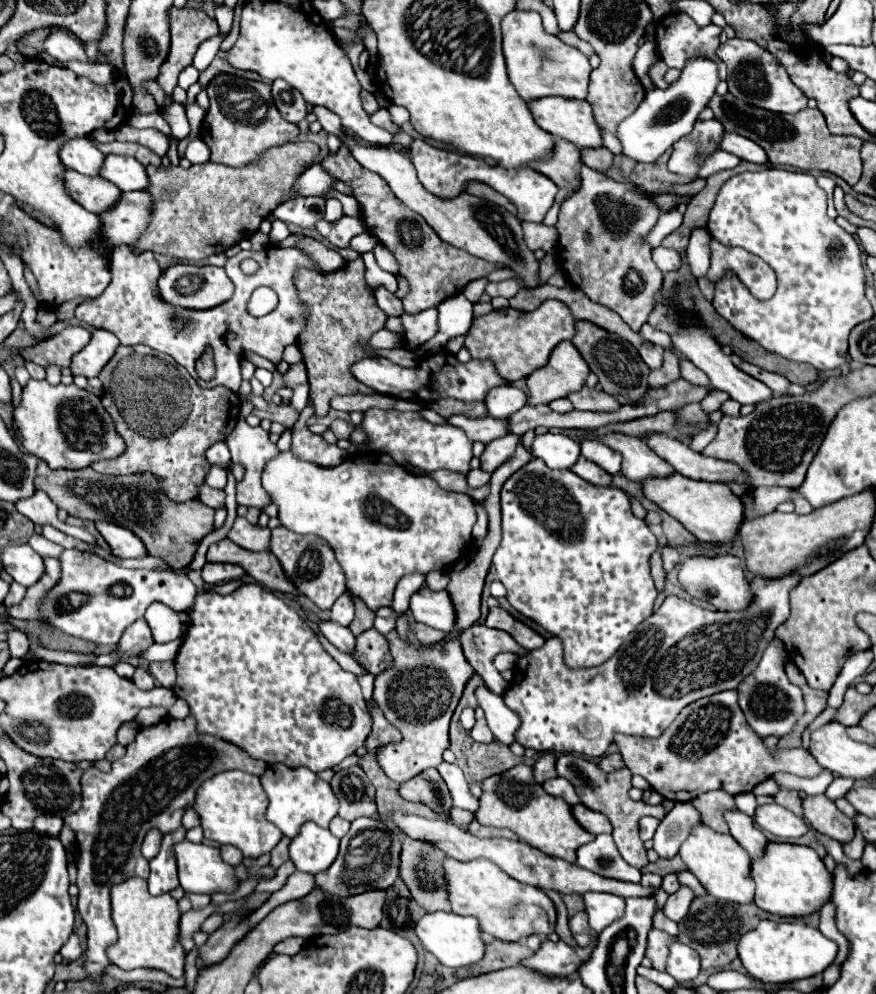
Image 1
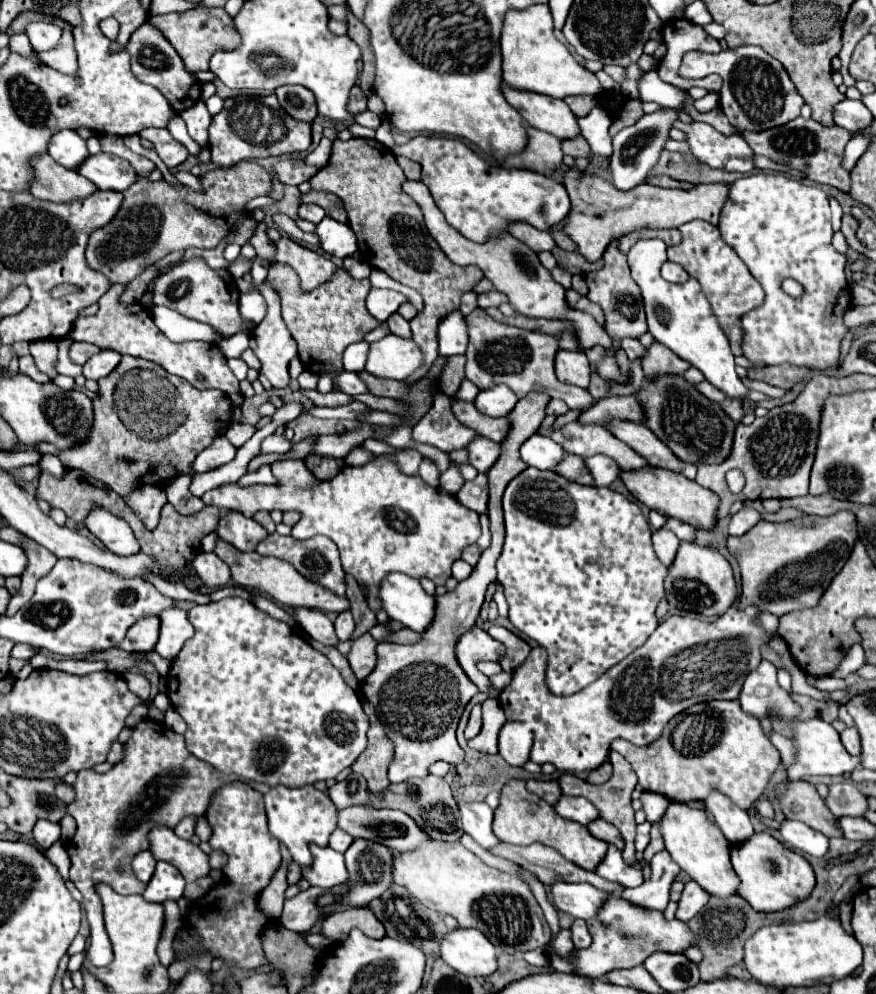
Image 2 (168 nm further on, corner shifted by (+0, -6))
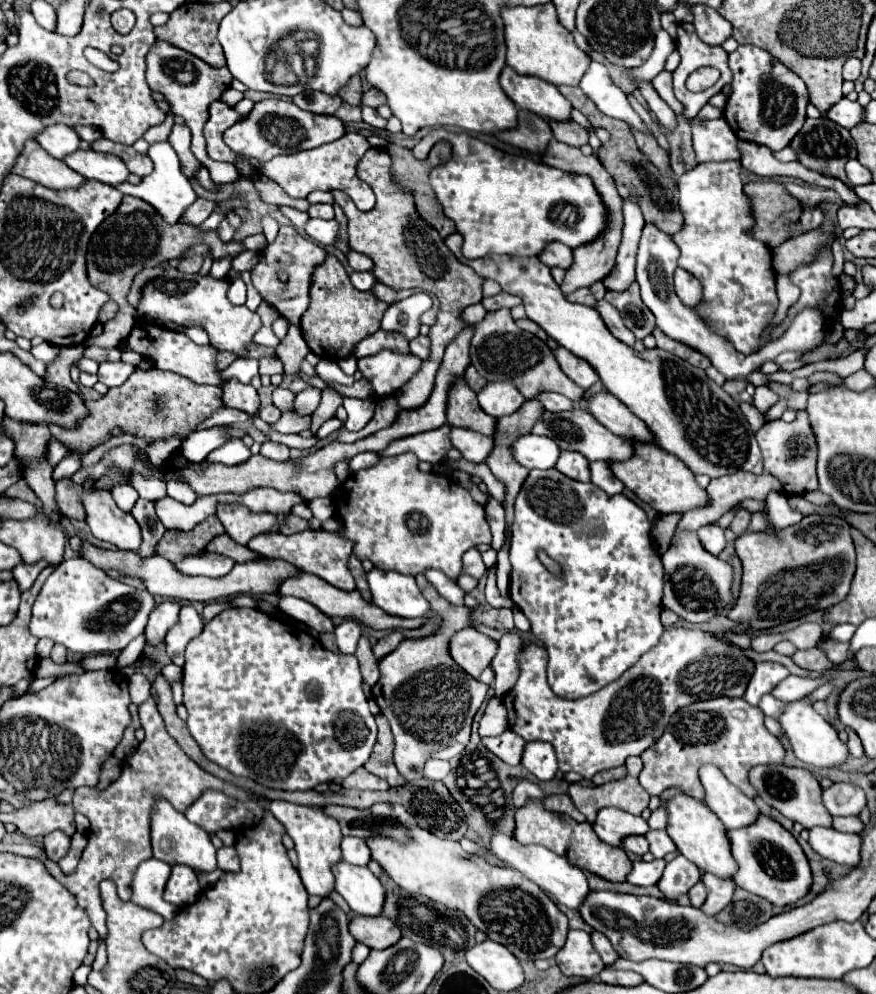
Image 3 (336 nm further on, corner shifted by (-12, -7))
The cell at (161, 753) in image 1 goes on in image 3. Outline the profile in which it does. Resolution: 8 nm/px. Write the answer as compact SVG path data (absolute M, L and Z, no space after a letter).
M149 698L145 704L139 706L141 726L145 730L145 740L137 746L135 754L125 760L121 776L111 782L105 790L99 790L97 786L83 786L75 790L73 806L75 812L81 812L89 818L91 828L87 832L87 846L83 850L81 862L73 874L63 874L61 868L55 862L45 860L47 870L69 890L77 896L79 904L87 910L93 928L99 932L101 938L107 936L107 924L105 924L105 910L101 906L99 896L99 882L105 878L115 880L118 895L123 901L131 899L133 874L137 866L151 858L151 810L159 798L165 798L173 804L175 810L185 812L205 790L217 790L225 796L231 796L235 800L255 800L263 802L263 798L247 792L245 788L239 788L233 782L225 782L207 770L203 770L195 760L191 760L185 750L169 736L161 714L155 708L155 700Z

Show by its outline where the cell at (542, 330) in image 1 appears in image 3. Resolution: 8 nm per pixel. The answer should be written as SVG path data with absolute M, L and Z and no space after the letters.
M509 308L487 312L487 316L473 328L475 334L471 340L471 364L487 382L513 382L527 400L537 398L543 390L563 394L573 402L583 398L585 390L563 374L553 350L541 338L517 328Z

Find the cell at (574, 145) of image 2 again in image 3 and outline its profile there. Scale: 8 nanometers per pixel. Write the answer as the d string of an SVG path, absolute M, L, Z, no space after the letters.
M549 120L551 128L553 128L553 134L559 142L563 144L569 144L573 148L581 148L583 144L589 142L589 134L585 128L581 128L577 122L553 122Z

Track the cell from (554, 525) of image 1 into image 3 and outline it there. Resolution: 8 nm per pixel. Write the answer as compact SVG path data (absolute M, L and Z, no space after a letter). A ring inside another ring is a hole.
M557 468L551 470L531 470L527 480L523 482L523 488L515 500L515 520L513 520L513 538L511 538L511 550L509 550L509 560L513 566L513 574L511 574L511 590L509 596L515 602L517 608L521 608L521 612L527 616L527 620L531 622L531 632L533 636L545 644L547 652L549 652L549 666L547 666L547 678L549 678L549 686L551 690L561 696L561 698L583 698L589 696L597 690L601 690L603 686L611 684L613 680L617 680L629 666L633 666L645 652L649 652L651 648L655 648L659 644L659 638L663 634L663 624L661 624L661 610L663 610L663 562L661 562L661 554L653 548L653 540L651 540L651 522L645 514L645 510L641 510L635 502L631 502L625 494L615 494L609 496L605 494L601 488L597 488L595 484L587 482L577 482L571 480L567 476L563 476L561 472L557 472ZM545 550L545 554L559 562L563 568L563 576L557 578L553 576L537 558L537 552Z

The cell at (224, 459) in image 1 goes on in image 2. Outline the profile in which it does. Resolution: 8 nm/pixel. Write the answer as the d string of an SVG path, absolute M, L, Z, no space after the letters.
M219 435L207 449L203 449L195 461L193 461L193 471L195 473L205 473L211 469L217 469L229 461L233 461L235 457L235 447L227 441L227 437Z

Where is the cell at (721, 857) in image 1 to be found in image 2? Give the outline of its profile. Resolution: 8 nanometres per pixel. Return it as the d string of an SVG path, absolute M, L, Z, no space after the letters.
M671 801L661 823L659 823L659 831L661 831L661 837L665 841L665 849L669 851L669 855L707 893L711 893L715 897L723 897L723 899L737 893L739 879L731 867L729 841L721 835L721 831L717 831L717 825L707 819L705 811L697 811L685 803Z

